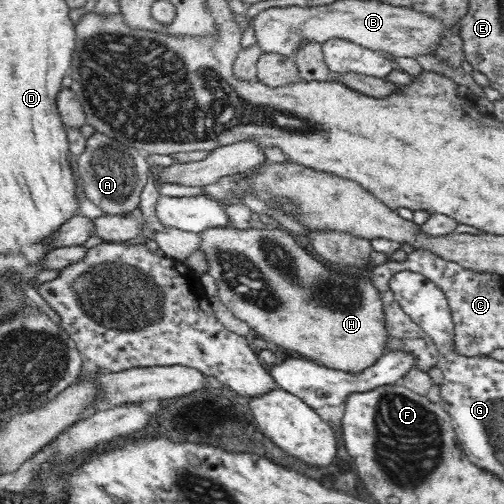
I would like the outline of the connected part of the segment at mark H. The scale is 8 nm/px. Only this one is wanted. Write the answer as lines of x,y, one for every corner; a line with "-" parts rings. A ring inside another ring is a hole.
233,226
217,227
203,230
198,233
200,235
200,244
196,250
202,251
207,263
206,273
214,278
217,286
216,298
227,306
236,318
240,318
242,322
246,322
250,326
253,335
263,337
266,341
270,341
273,345
282,346
282,348
290,348
303,356
302,358
318,363
320,366
335,368
346,372
362,372
364,368
368,368
376,363
386,351
386,325
384,324
384,309
382,308
382,299
378,289
368,279
368,275
358,279
357,271
346,271
344,275
334,273
330,268
326,268
326,262
322,258
318,260
318,256
310,255
306,248
302,248
302,244
298,244
298,240
294,239
294,234
282,229
238,229
-
330,286
338,288
337,297
340,300
330,300

